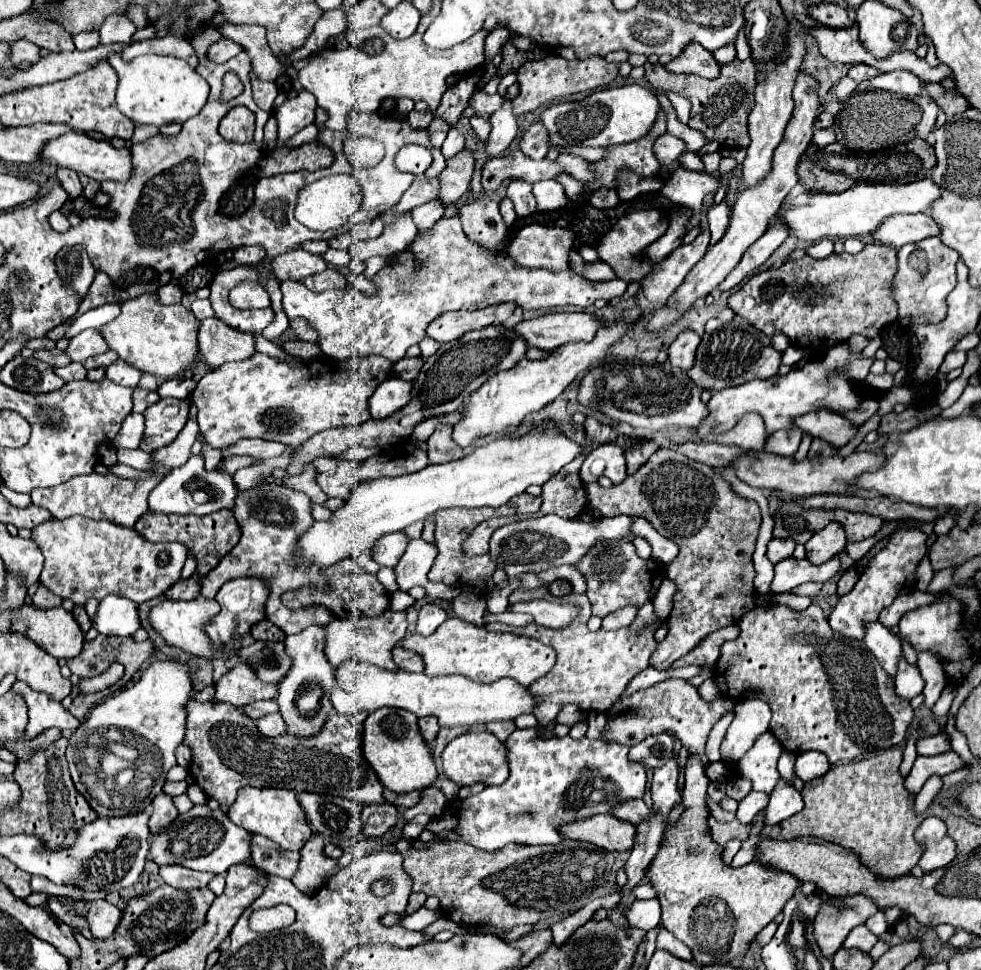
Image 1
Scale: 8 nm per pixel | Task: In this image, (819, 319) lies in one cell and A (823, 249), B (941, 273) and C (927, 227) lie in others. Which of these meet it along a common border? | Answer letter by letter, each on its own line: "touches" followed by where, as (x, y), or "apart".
A: touches (819, 258)
B: touches (893, 286)
C: touches (884, 244)

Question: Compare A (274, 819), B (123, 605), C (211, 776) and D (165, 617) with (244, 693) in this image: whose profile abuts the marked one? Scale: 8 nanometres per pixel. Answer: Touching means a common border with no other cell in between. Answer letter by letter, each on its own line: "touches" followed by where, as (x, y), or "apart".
A: apart
B: apart
C: touches (227, 702)
D: touches (221, 676)

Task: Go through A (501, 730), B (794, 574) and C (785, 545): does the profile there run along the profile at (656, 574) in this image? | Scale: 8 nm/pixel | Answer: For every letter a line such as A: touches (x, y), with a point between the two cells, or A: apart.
A: apart
B: apart
C: apart

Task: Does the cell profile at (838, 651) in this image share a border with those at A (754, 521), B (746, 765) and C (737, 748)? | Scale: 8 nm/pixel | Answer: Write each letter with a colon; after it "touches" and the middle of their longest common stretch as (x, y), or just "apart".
A: touches (744, 614)
B: touches (776, 738)
C: touches (762, 700)

